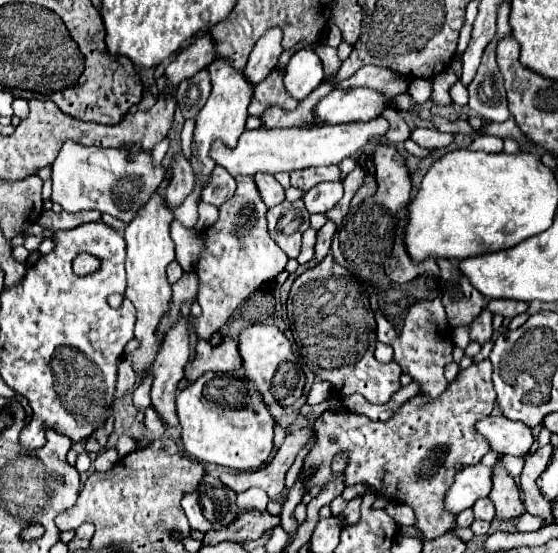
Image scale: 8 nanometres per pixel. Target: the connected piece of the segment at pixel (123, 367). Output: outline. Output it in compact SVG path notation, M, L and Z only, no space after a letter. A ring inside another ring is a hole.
M123 359L119 363L119 379L117 379L117 391L115 391L117 399L121 399L125 393L129 393L135 387L135 383L137 383L137 375L131 367L131 361Z

